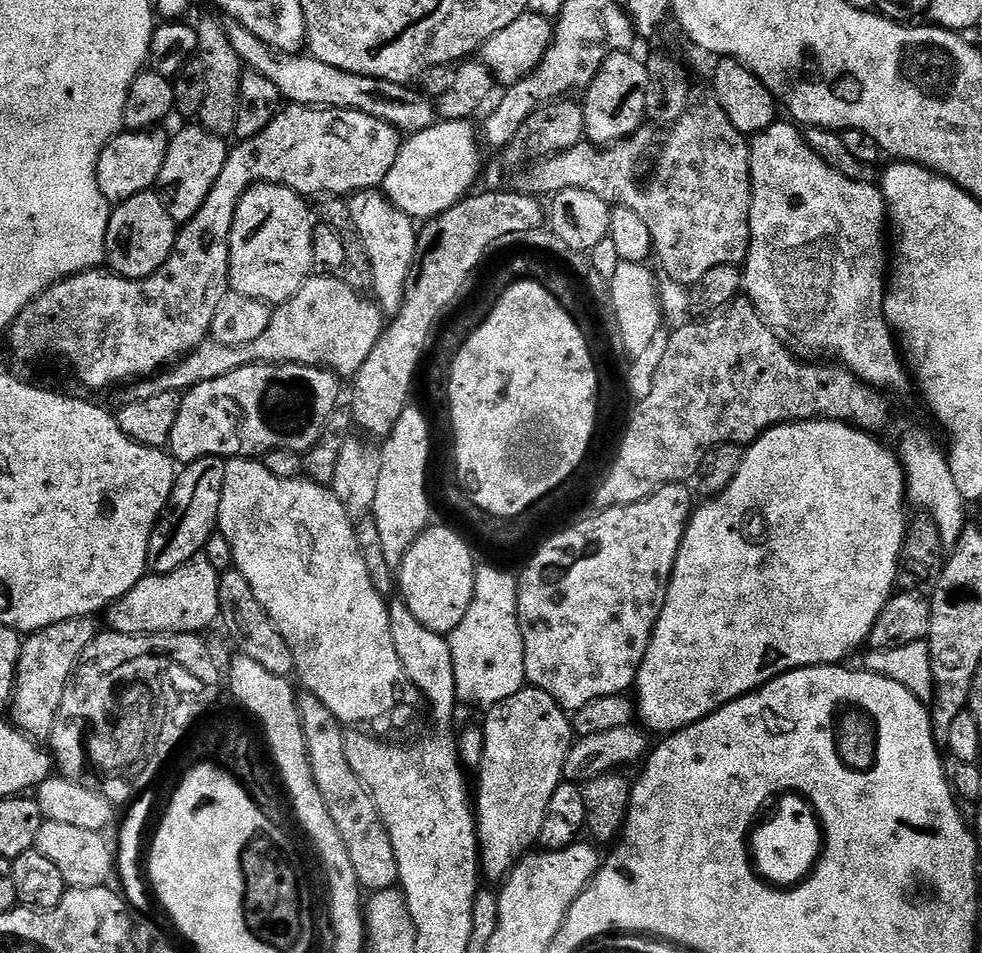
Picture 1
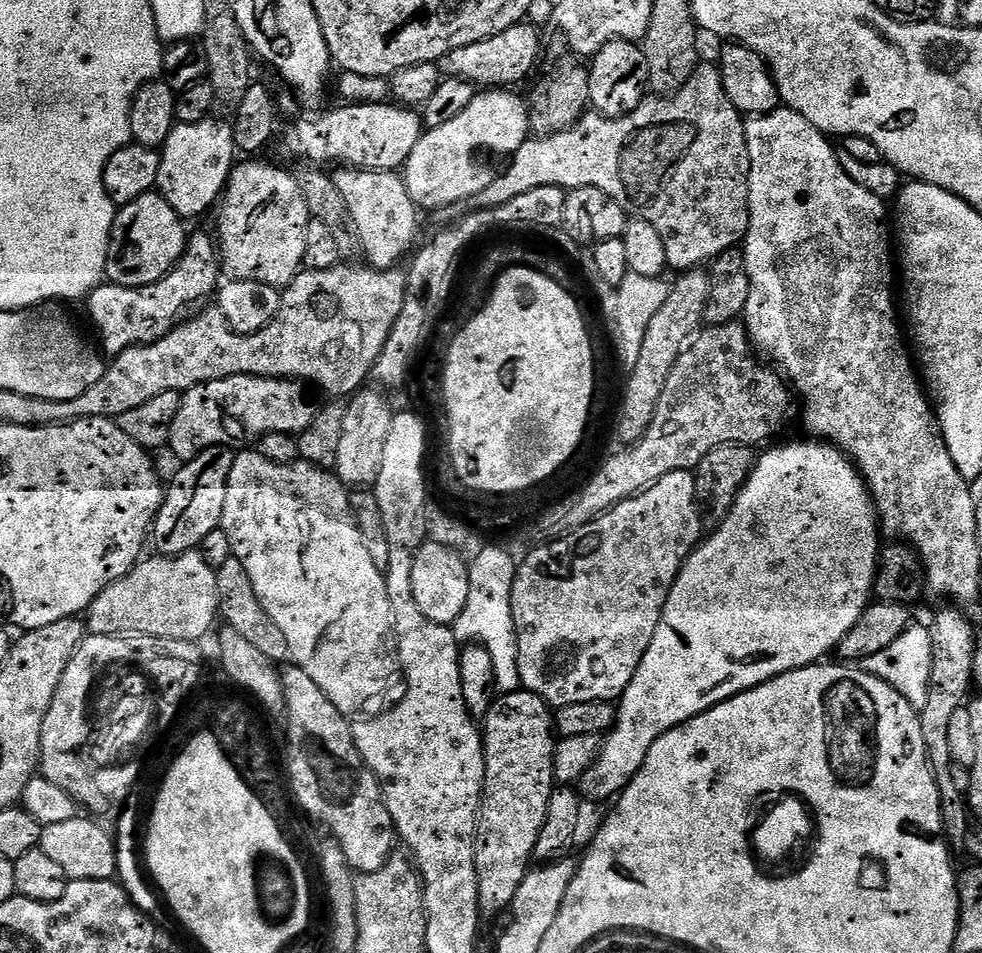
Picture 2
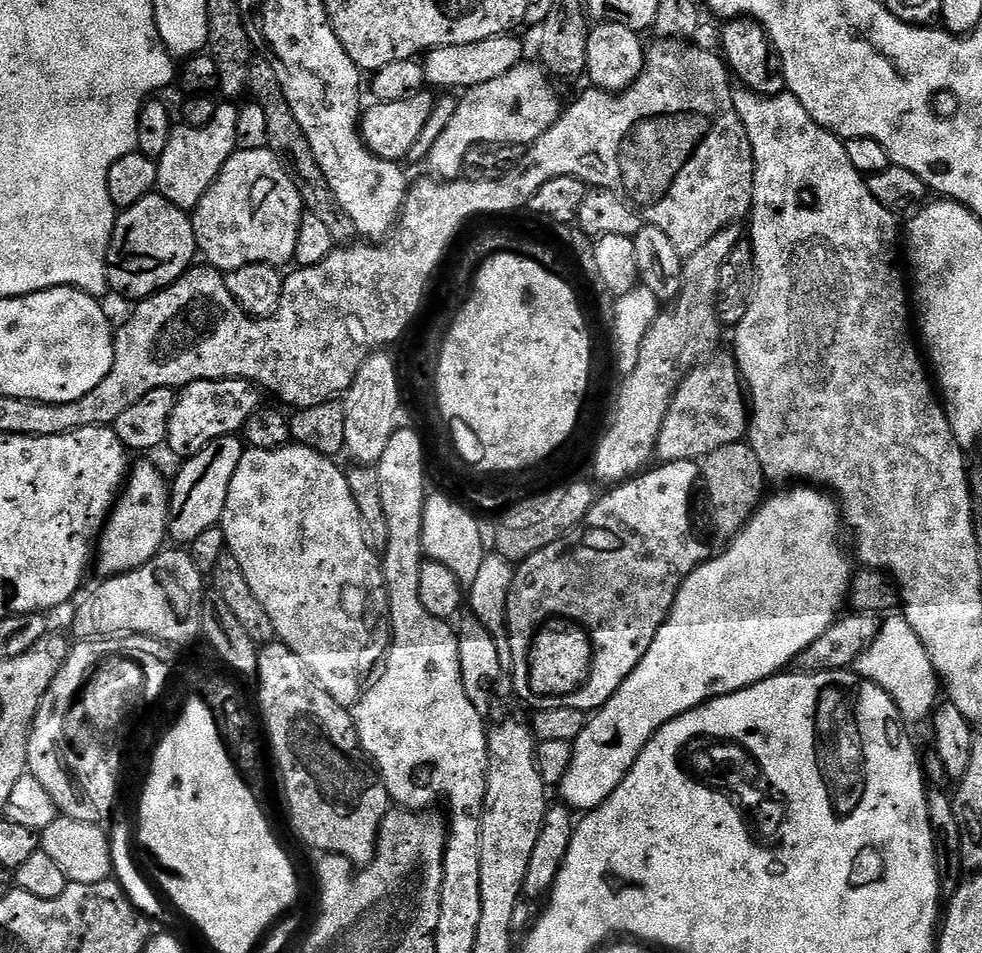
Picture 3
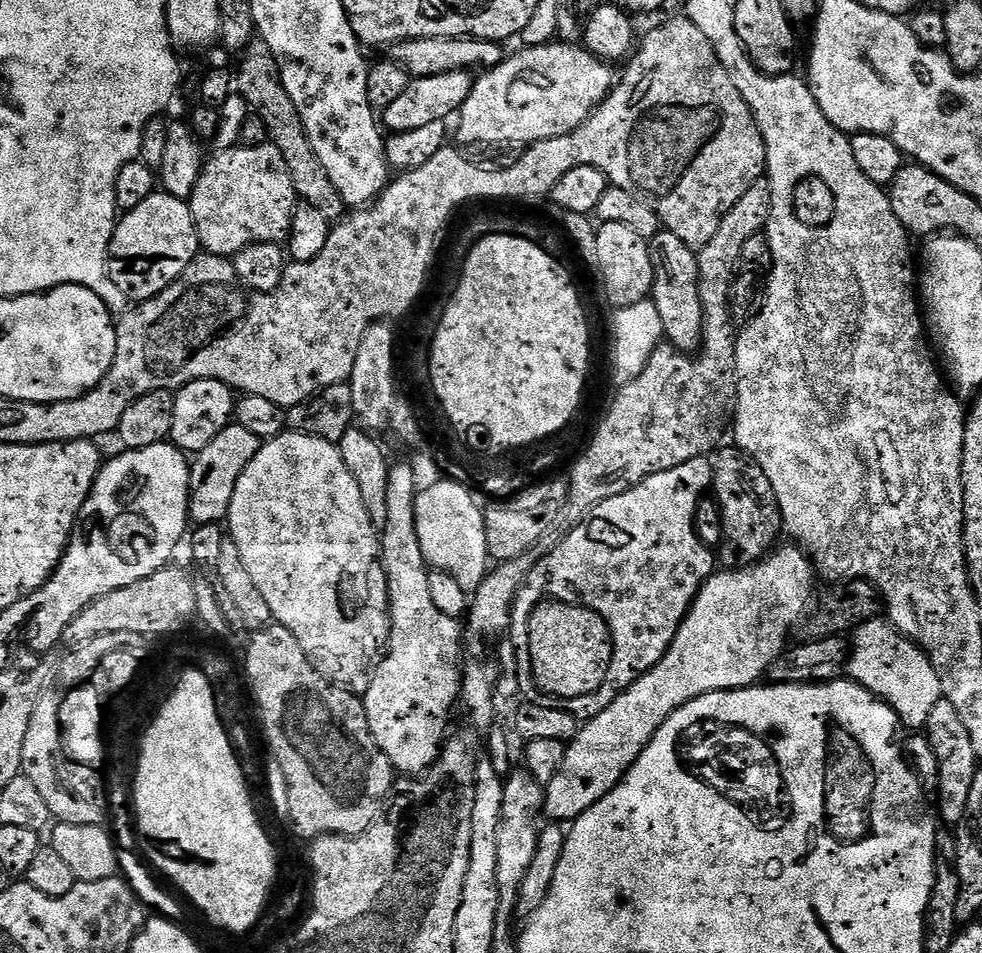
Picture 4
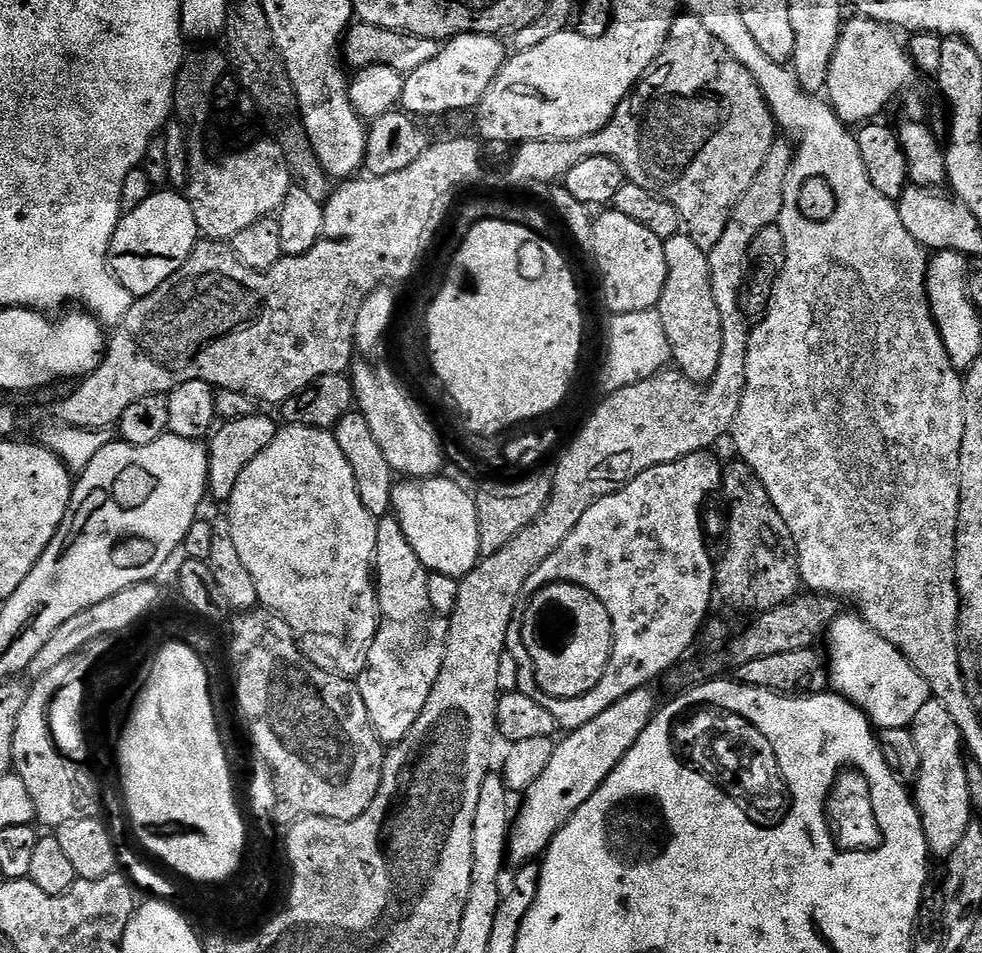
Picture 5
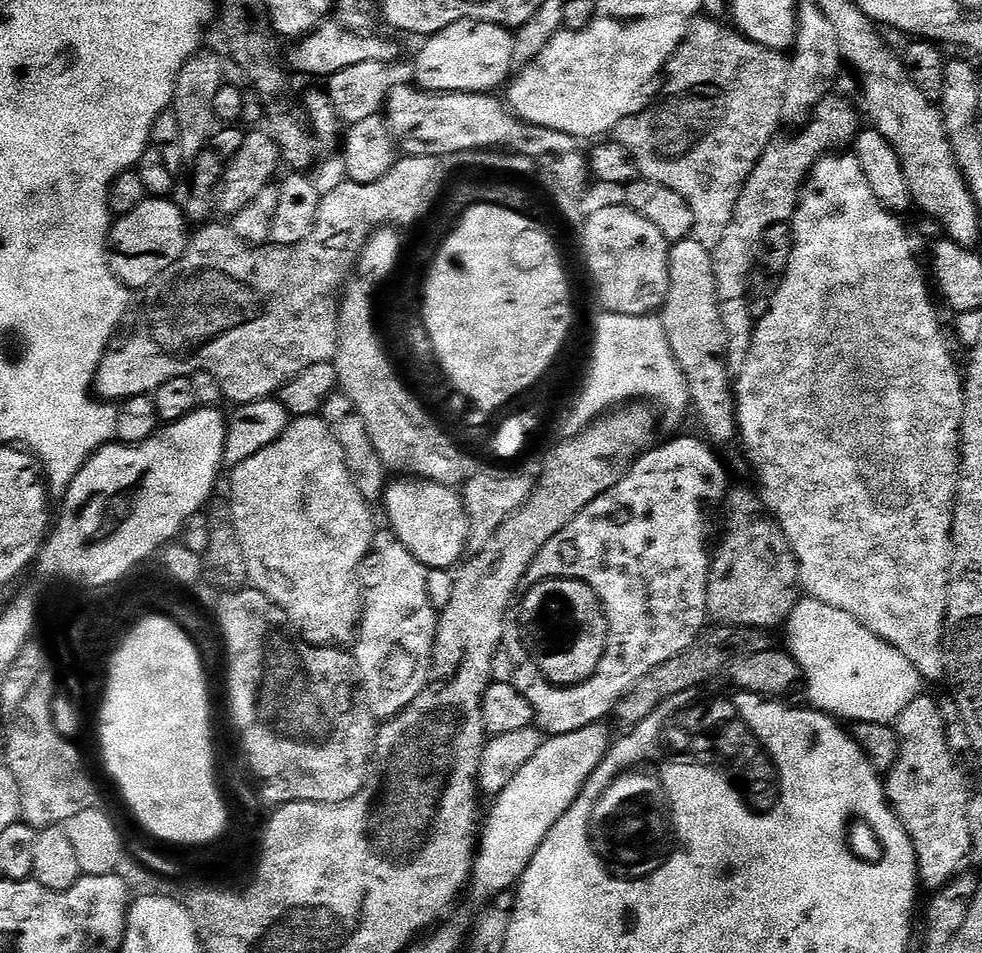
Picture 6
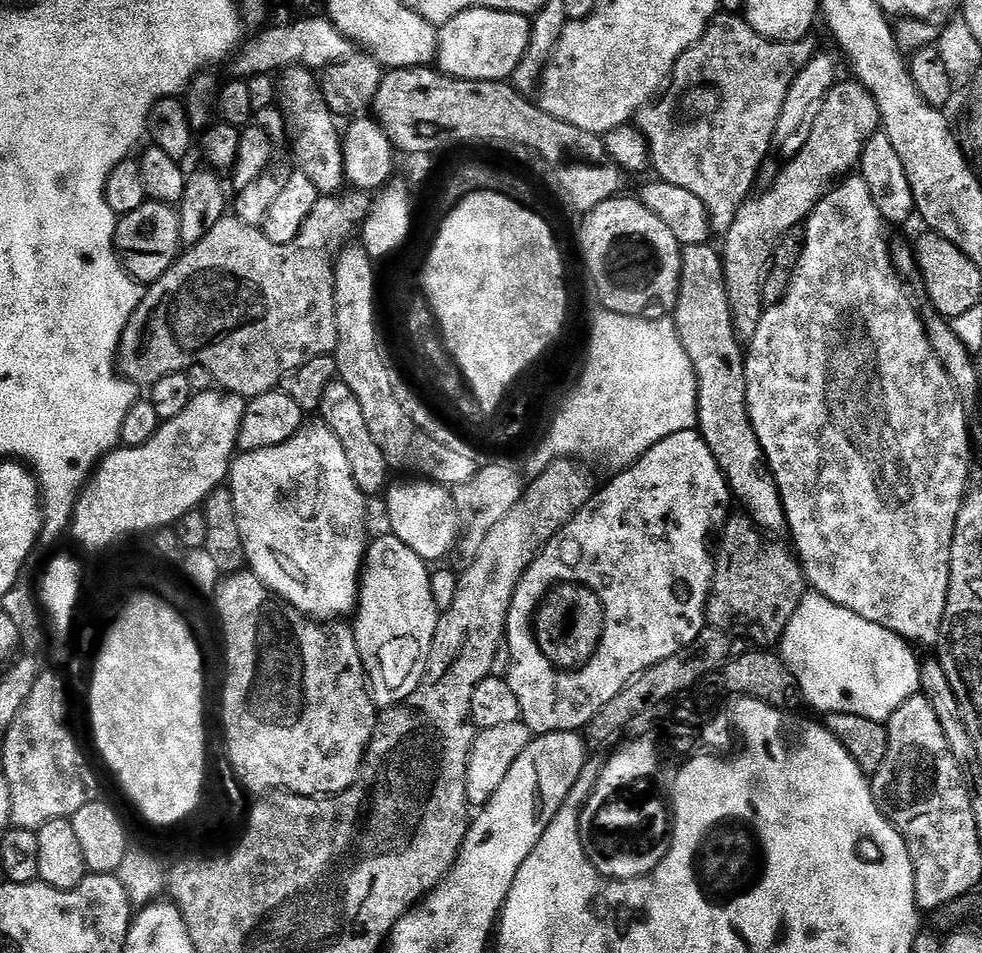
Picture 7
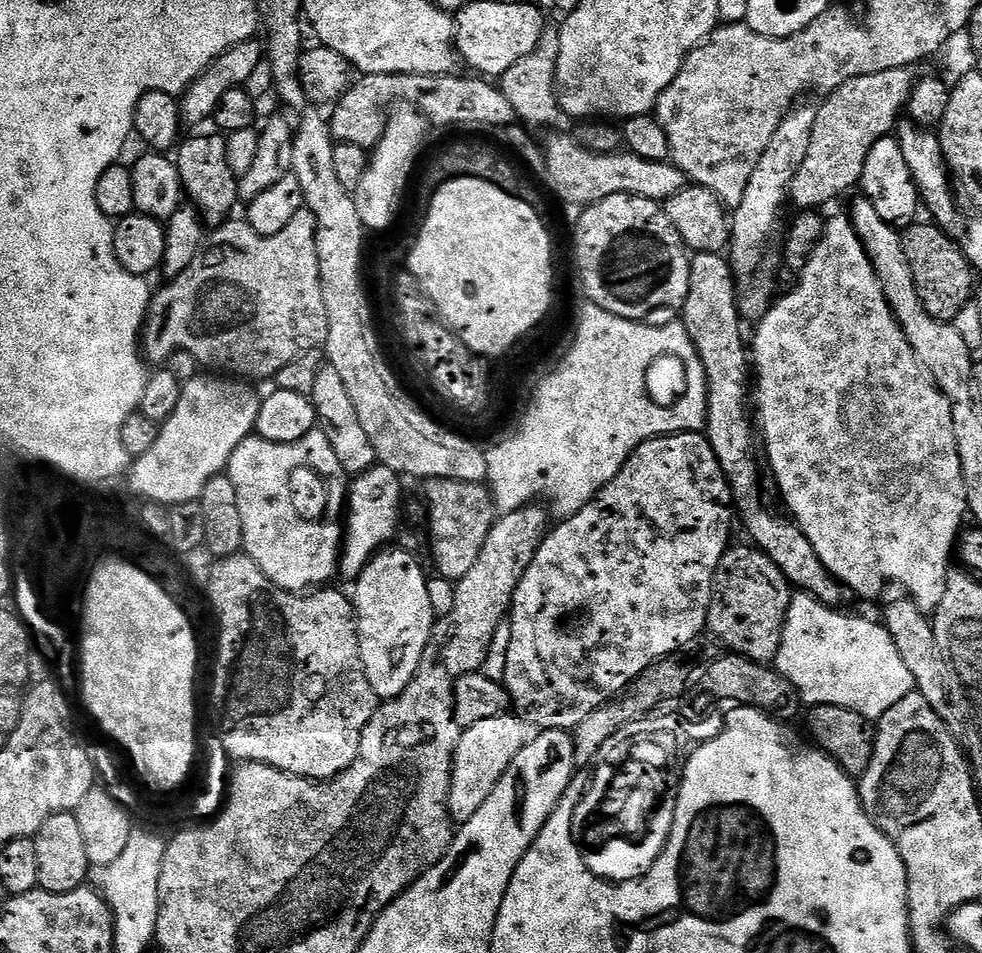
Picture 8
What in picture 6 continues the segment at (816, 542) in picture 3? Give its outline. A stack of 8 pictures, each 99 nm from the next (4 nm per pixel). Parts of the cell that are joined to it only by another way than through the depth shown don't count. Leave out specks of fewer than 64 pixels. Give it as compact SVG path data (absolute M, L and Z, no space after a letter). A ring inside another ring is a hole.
M601 722L574 734L547 737L538 754L519 771L510 786L495 797L494 814L485 830L483 827L472 861L470 892L495 898L507 893L523 877L546 834L550 834L558 818L580 799L588 779L607 757L610 747L608 726Z

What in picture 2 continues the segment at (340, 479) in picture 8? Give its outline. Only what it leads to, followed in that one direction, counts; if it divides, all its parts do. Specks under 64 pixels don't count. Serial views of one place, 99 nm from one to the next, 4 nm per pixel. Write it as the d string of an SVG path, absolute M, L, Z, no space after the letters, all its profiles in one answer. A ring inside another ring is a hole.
M257 450L241 451L230 470L230 478L226 486L226 506L222 510L220 527L224 529L226 538L230 538L232 554L238 558L238 562L242 562L242 566L246 566L246 575L250 577L250 582L254 586L254 594L258 594L258 602L262 602L262 606L266 610L266 614L270 614L274 626L278 626L278 630L282 630L282 635L286 637L291 663L297 668L306 670L306 674L310 674L314 678L314 682L321 685L325 683L324 676L332 676L330 695L334 706L338 706L338 710L343 716L355 717L355 712L362 711L371 700L378 699L387 690L392 675L395 672L397 675L398 672L396 619L394 610L390 606L390 594L386 594L384 573L378 566L374 566L374 558L370 558L370 554L366 550L366 542L362 542L362 534L356 525L356 514L352 511L349 489L339 479L335 471L303 462L279 464L268 461Z

